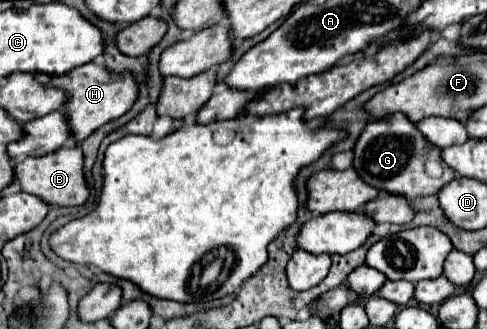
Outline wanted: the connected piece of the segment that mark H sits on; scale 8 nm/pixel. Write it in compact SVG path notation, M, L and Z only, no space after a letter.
M87 63L83 67L77 67L75 71L69 71L67 75L51 77L51 87L63 87L67 93L67 117L71 123L71 133L77 141L87 139L93 131L97 131L101 125L125 115L135 101L139 99L139 83L131 71L121 73L109 73L105 65Z

